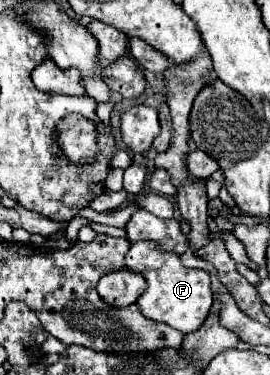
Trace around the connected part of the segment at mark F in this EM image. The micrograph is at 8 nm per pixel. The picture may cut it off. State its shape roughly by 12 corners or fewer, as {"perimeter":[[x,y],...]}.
{"perimeter":[[137,241],[125,255],[145,277],[139,311],[193,333],[213,303],[207,271]]}

